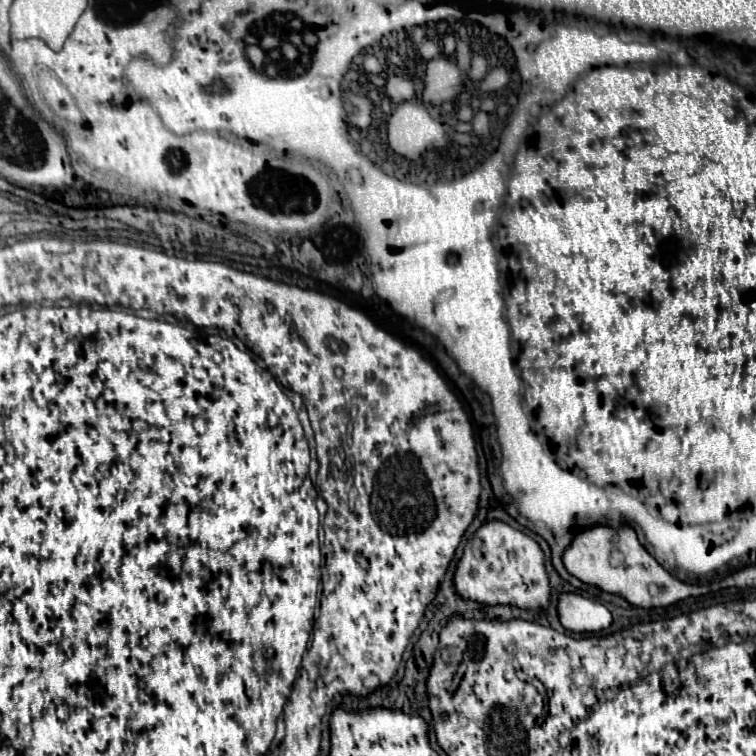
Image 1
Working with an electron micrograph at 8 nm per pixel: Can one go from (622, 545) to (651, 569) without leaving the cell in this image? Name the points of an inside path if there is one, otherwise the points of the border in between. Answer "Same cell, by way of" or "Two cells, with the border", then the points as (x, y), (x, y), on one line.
Same cell, by way of (652, 568)

